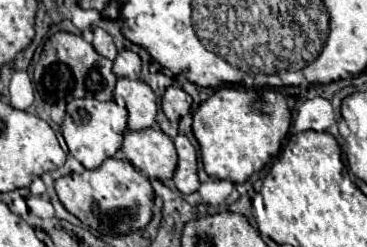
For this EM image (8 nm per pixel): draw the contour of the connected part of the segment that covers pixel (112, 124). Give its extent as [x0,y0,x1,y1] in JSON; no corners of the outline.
[61,98,127,170]

